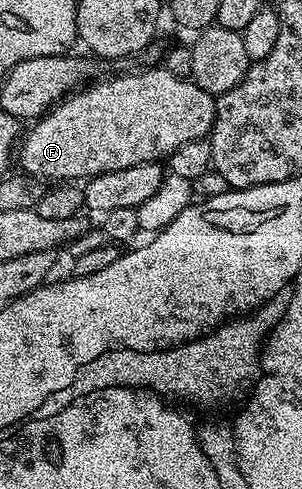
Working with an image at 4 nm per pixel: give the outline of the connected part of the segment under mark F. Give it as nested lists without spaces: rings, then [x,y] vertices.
[[[163,65],[95,83],[61,99],[47,115],[35,120],[29,131],[27,128],[18,147],[18,167],[20,163],[19,170],[23,174],[41,181],[87,181],[114,169],[130,169],[130,165],[167,160],[178,145],[203,139],[212,130],[216,116],[215,98],[207,95],[191,79],[174,77],[174,73],[167,71]]]

